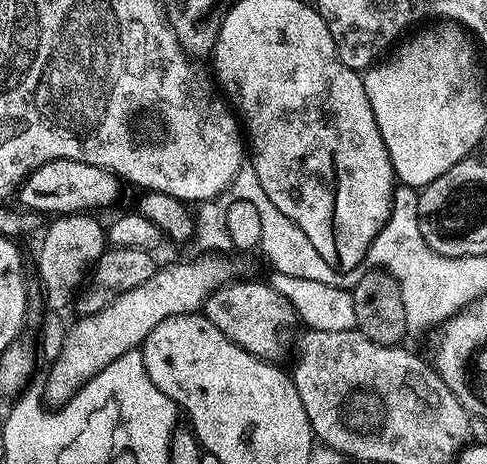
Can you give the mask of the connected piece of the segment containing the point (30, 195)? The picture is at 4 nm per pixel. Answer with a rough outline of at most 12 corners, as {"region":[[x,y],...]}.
{"region":[[84,161],[40,165],[16,191],[46,217],[118,199],[120,180]]}

